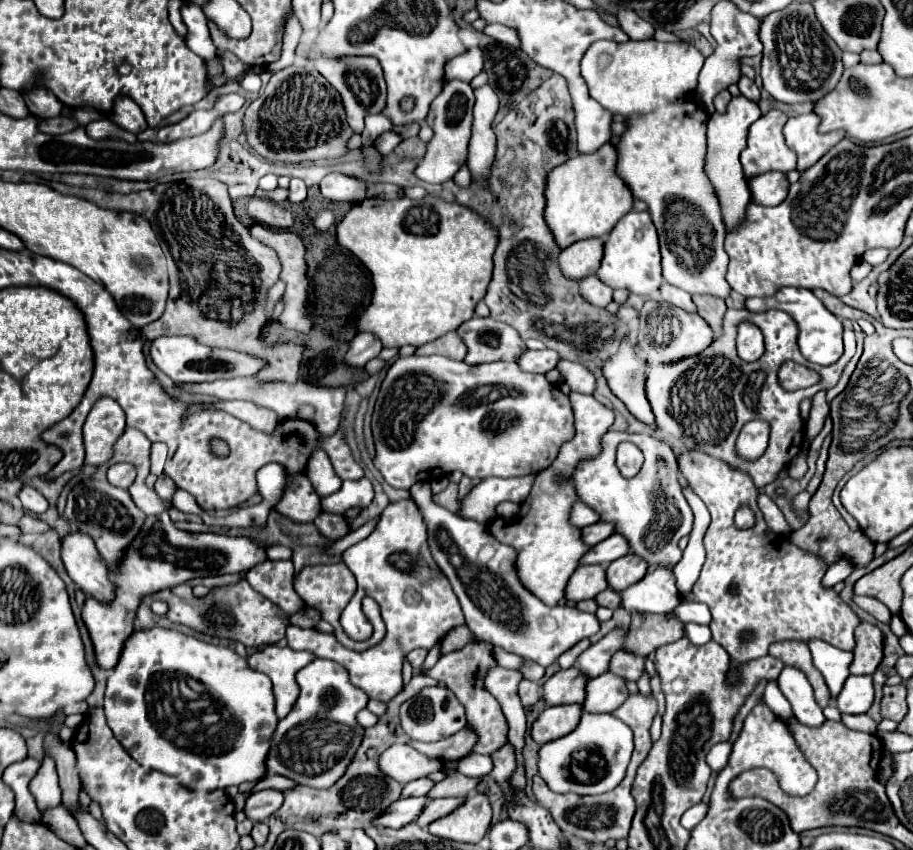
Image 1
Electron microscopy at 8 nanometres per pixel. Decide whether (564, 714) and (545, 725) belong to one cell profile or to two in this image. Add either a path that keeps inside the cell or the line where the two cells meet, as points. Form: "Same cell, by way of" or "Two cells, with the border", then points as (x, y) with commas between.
Same cell, by way of (553, 714)

